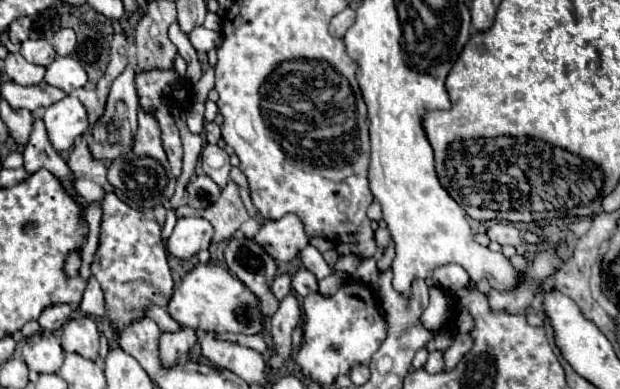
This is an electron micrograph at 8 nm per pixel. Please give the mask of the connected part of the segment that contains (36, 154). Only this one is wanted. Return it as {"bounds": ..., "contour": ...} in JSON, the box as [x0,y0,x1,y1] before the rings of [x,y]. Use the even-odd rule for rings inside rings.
{"bounds":[23,119,89,215],"contour":[[[37,119],[35,125],[33,125],[31,137],[29,137],[29,141],[27,141],[27,145],[25,145],[25,151],[23,151],[23,157],[25,157],[23,167],[25,167],[29,173],[37,173],[39,169],[47,169],[49,173],[53,173],[53,175],[61,181],[65,193],[79,205],[81,213],[83,213],[83,215],[87,213],[87,207],[89,207],[87,199],[81,197],[79,193],[77,193],[77,197],[73,197],[73,189],[69,189],[69,177],[73,177],[73,173],[71,173],[71,169],[67,167],[67,163],[61,159],[61,155],[53,151],[51,143],[49,143],[49,139],[47,139],[43,121],[39,121],[39,119]]]}

